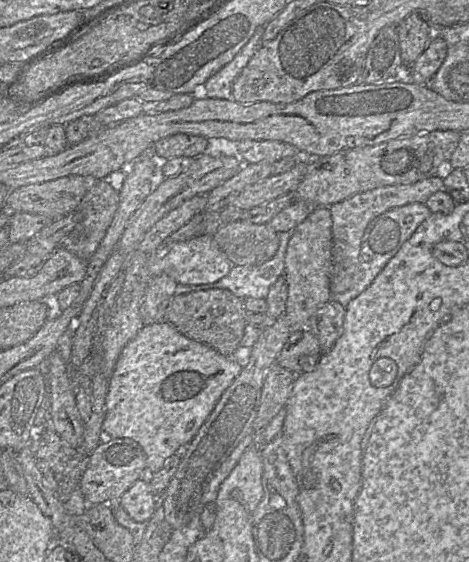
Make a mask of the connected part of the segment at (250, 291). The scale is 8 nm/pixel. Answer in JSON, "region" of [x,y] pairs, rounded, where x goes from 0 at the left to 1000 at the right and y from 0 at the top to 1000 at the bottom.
{"region":[[[595,413],[595,436],[586,454],[557,472],[495,473],[488,486],[463,502],[429,507],[380,505],[371,525],[446,514],[482,514],[503,528],[565,532],[576,511],[606,489],[606,466],[620,413]]]}

